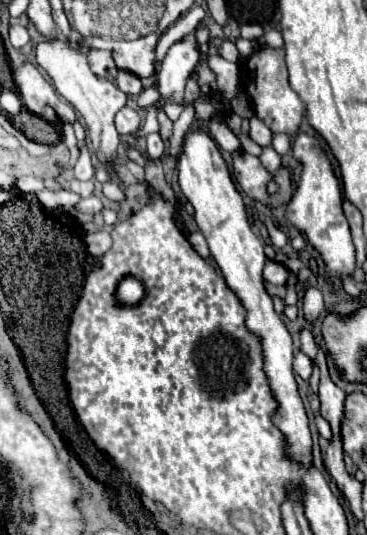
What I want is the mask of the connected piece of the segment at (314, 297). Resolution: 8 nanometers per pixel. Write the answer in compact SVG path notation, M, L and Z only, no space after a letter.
M308 288L304 294L304 306L302 306L306 322L316 322L320 314L324 312L324 302L322 302L322 292L318 288Z

